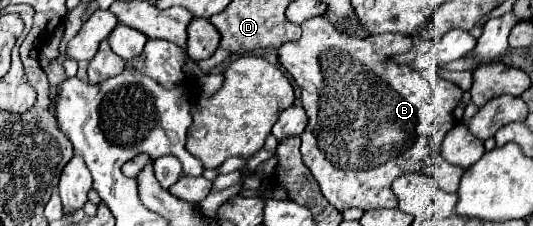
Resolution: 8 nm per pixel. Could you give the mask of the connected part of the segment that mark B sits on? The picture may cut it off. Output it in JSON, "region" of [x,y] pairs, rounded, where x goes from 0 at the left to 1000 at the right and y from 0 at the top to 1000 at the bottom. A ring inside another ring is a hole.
{"region":[[[610,71],[580,80],[565,106],[565,168],[520,204],[523,283],[550,336],[565,398],[565,460],[576,496],[576,558],[565,593],[565,699],[583,770],[595,788],[606,867],[636,929],[651,920],[741,920],[745,876],[734,850],[734,805],[760,761],[790,761],[820,796],[831,850],[857,850],[869,743],[842,726],[827,690],[827,619],[850,566],[850,487],[861,460],[869,398],[820,345],[797,345],[767,292],[752,292],[734,257],[775,212],[775,168],[752,150],[704,150],[692,168],[666,168],[629,142]]]}

